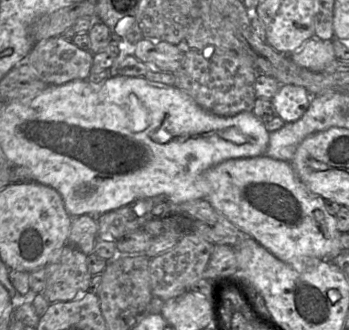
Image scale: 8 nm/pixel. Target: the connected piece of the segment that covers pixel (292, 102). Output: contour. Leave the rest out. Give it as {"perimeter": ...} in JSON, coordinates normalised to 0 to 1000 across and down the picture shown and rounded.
{"perimeter":[[[837,255],[805,258],[777,300],[788,345],[817,373],[857,364],[880,336],[891,288],[862,261]]]}

